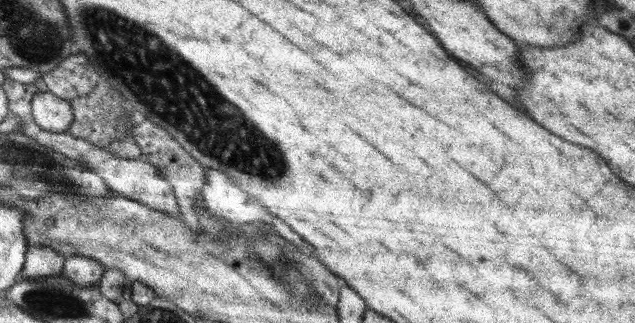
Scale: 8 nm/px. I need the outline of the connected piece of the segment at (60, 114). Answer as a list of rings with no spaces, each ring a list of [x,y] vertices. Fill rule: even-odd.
[[[49,91],[39,92],[32,98],[30,116],[46,131],[66,132],[73,120],[73,107]]]

